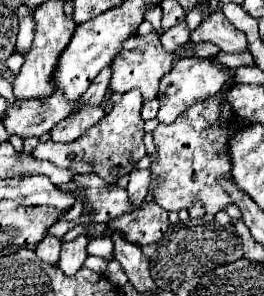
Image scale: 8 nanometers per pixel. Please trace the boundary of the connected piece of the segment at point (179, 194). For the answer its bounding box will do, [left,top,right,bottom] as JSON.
[150,96,232,214]

